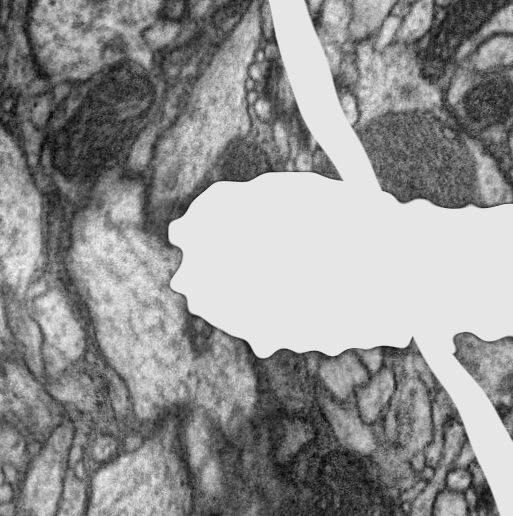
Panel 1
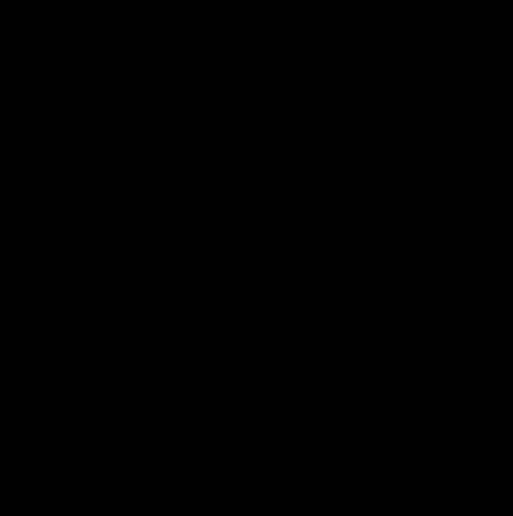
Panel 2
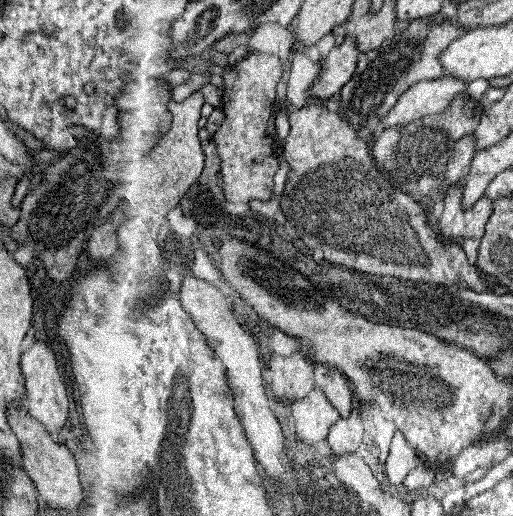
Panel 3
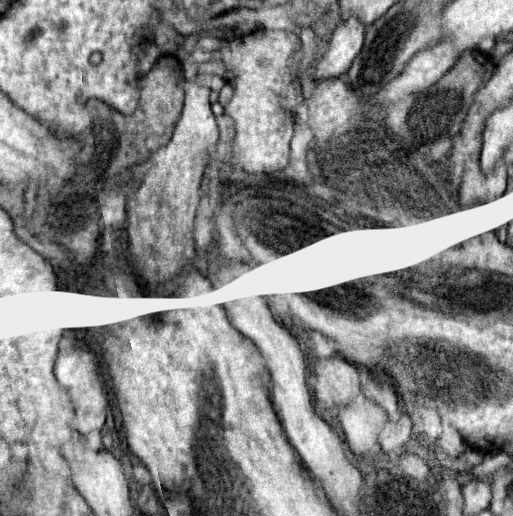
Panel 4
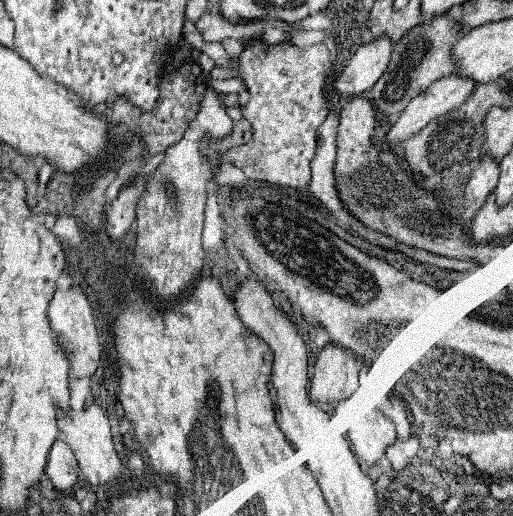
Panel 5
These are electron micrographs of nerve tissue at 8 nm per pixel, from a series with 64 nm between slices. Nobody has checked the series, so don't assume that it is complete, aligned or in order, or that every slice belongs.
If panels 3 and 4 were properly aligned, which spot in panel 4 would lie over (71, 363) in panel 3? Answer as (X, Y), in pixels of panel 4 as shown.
(103, 369)

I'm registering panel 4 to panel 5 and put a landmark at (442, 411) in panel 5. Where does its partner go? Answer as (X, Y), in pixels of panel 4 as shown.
(431, 395)

